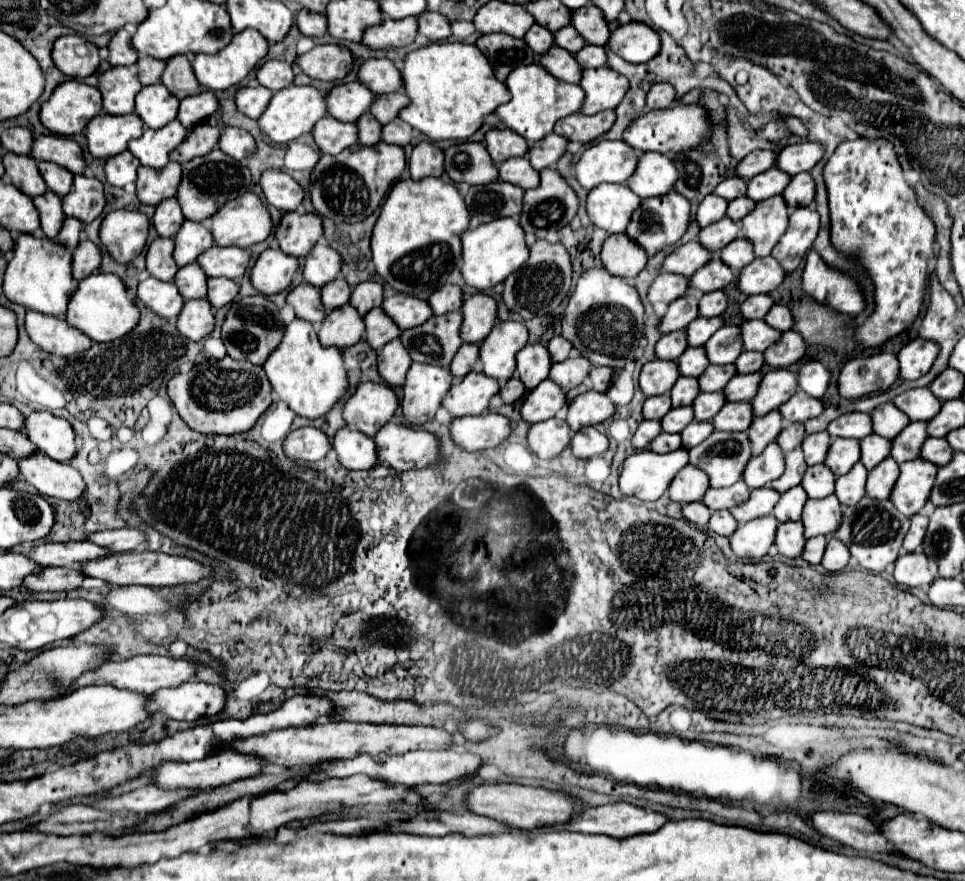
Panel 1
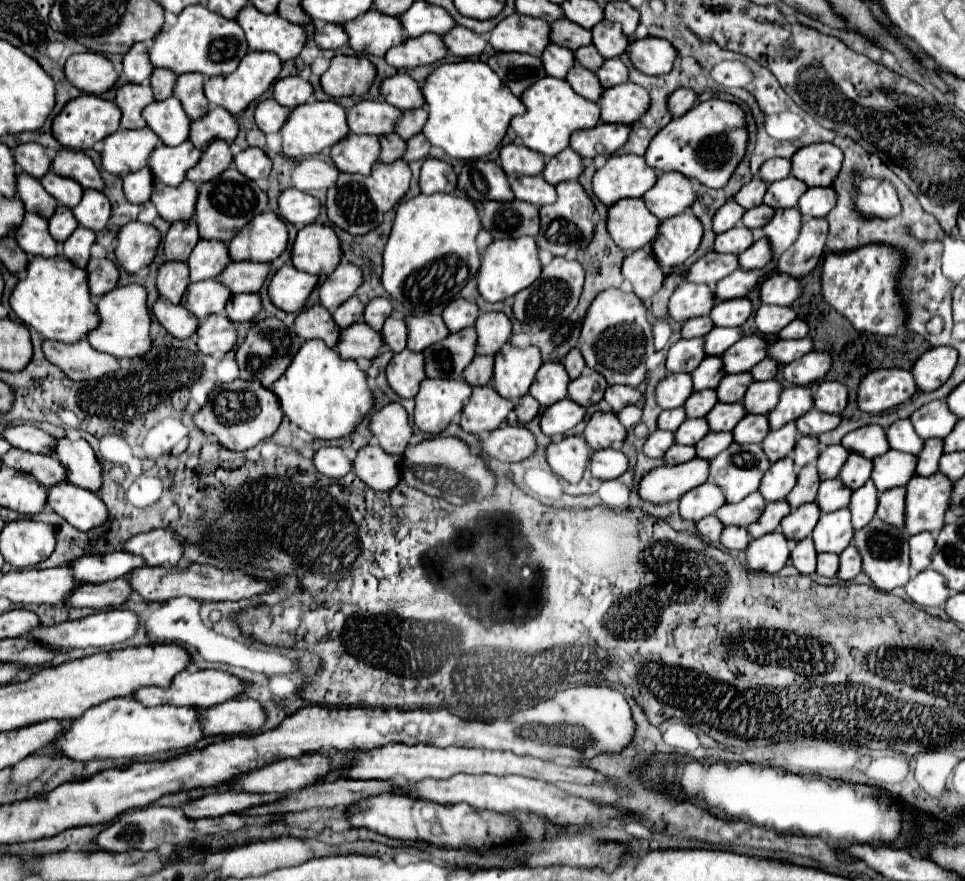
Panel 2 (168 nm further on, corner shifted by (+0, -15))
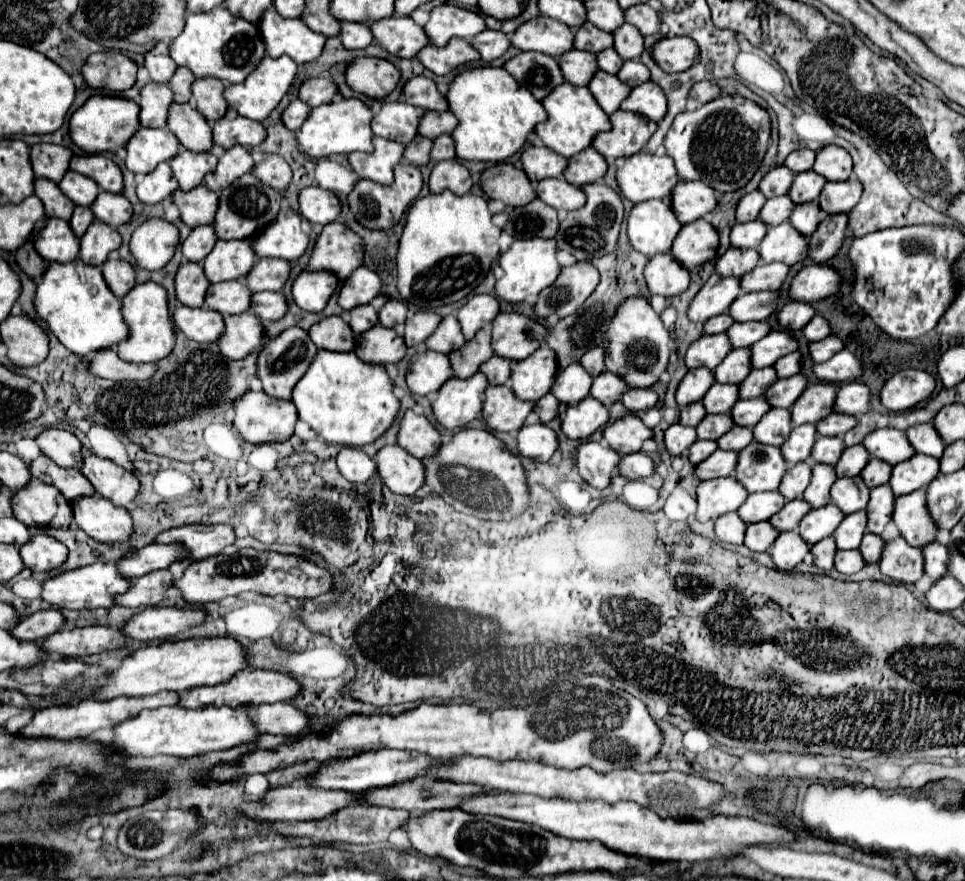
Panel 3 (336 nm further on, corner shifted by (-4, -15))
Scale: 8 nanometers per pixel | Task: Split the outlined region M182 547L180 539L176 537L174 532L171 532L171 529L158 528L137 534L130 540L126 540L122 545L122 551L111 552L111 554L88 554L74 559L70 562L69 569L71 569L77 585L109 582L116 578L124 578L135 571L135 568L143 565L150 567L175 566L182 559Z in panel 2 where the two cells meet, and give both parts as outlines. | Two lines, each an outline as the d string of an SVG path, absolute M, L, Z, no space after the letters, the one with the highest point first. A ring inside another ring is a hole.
M158 528L126 540L122 551L140 556L150 567L175 566L182 559L183 545L171 529Z
M127 551L111 554L88 554L70 562L69 569L77 585L113 581L128 576L135 568L142 567L144 560Z

